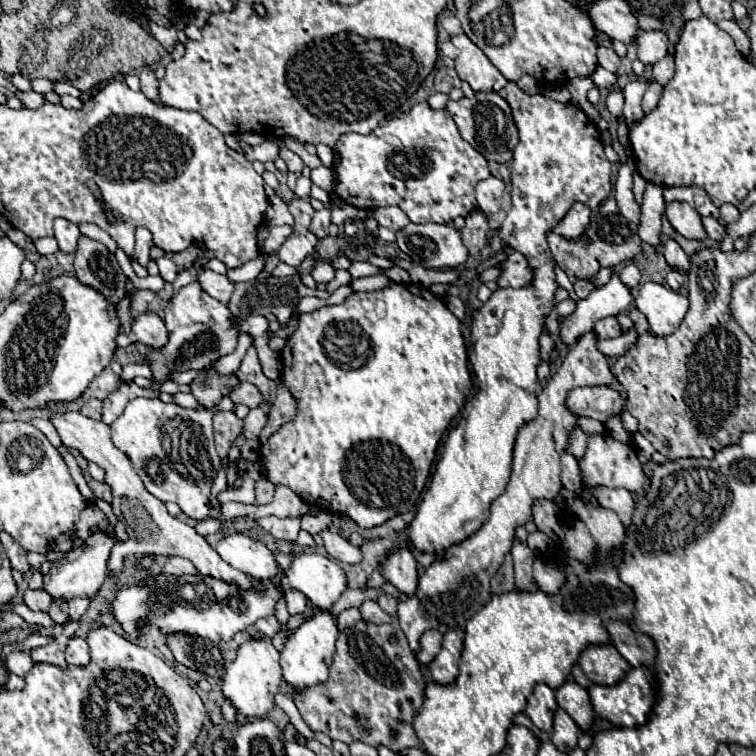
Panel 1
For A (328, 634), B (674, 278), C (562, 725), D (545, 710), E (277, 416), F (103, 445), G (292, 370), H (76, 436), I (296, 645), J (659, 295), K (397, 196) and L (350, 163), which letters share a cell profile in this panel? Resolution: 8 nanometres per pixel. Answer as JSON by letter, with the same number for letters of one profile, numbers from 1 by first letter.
{"A":1,"B":2,"C":3,"D":4,"E":5,"F":6,"G":7,"H":6,"I":1,"J":8,"K":9,"L":9}

